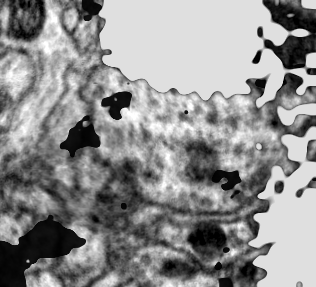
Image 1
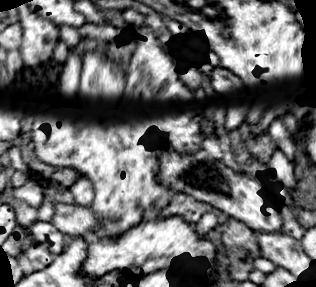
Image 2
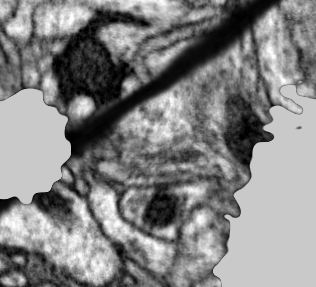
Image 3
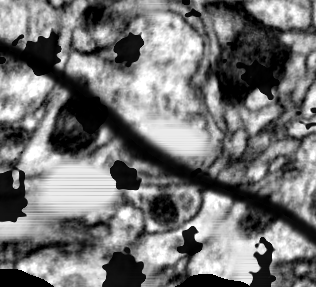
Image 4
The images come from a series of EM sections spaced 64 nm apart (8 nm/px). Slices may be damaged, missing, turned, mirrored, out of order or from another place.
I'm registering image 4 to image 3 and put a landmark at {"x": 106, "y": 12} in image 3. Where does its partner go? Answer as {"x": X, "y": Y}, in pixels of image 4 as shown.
{"x": 235, "y": 1}

